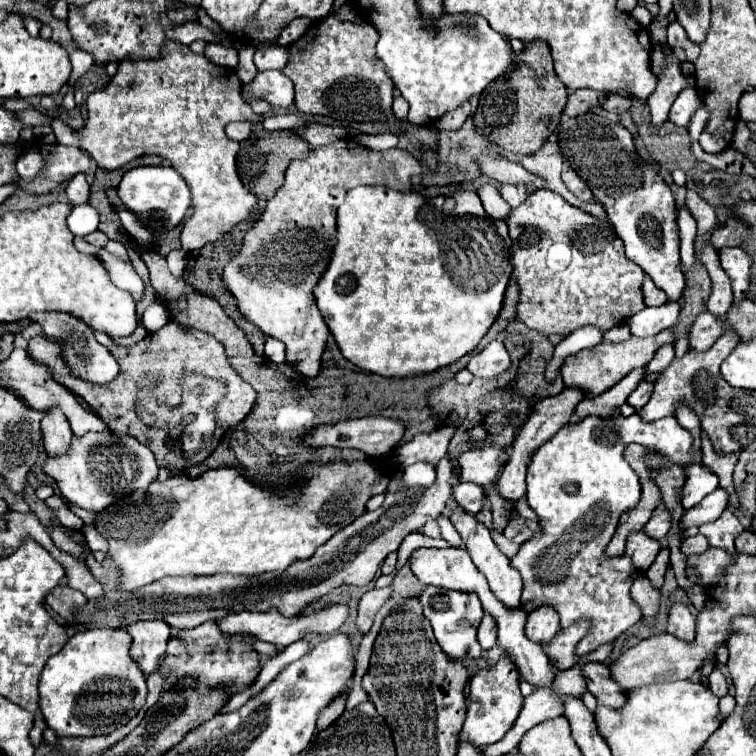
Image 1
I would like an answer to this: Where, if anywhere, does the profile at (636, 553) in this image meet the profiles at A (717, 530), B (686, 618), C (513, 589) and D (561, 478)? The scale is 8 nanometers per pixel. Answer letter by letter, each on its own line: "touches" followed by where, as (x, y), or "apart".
A: apart
B: apart
C: apart
D: touches (632, 562)

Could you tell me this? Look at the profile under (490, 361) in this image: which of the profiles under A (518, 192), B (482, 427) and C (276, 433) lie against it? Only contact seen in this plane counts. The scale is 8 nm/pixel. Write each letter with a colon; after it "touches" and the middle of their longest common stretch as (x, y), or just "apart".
A: apart
B: touches (506, 369)
C: touches (481, 350)

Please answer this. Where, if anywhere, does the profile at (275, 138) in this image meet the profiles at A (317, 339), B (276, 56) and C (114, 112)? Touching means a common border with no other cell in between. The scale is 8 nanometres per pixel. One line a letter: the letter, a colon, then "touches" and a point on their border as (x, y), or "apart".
A: touches (286, 171)
B: apart
C: touches (238, 175)

